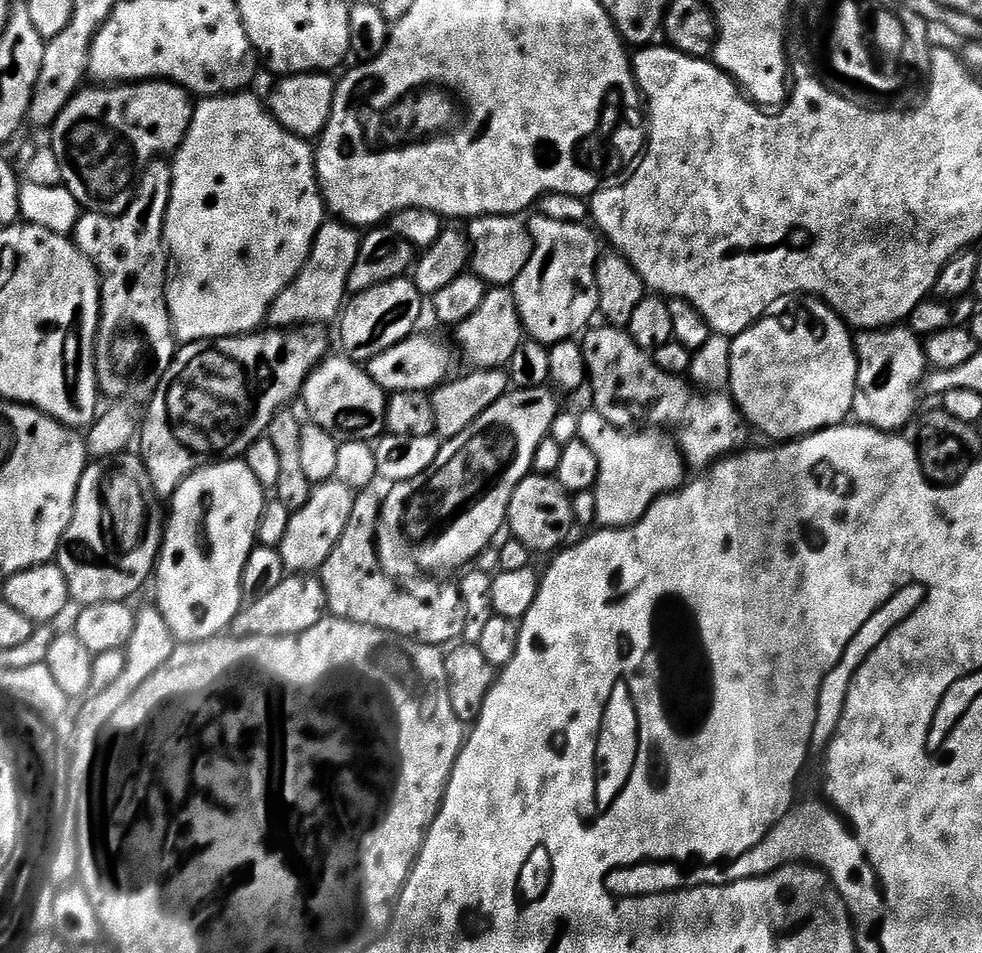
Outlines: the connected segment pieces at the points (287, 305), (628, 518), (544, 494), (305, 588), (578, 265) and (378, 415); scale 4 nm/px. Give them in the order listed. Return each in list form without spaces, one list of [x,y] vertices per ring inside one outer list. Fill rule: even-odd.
[[[339,218],[325,219],[318,230],[316,240],[302,270],[274,302],[268,311],[267,323],[274,328],[294,328],[302,324],[327,325],[327,320],[335,321],[341,315],[346,303],[348,271],[360,256],[362,232],[359,227],[346,224]]]
[[[587,411],[579,413],[577,430],[579,440],[586,442],[586,446],[594,450],[594,458],[598,458],[598,478],[594,489],[596,524],[600,528],[624,528],[641,520],[659,496],[677,491],[685,483],[684,456],[680,453],[680,445],[667,431],[627,432],[606,422],[602,414]]]
[[[529,474],[525,480],[518,482],[510,498],[506,528],[530,553],[555,553],[569,539],[567,536],[571,534],[572,528],[574,529],[572,496],[560,485],[559,480],[550,476]]]
[[[285,575],[274,590],[249,599],[232,619],[230,629],[233,636],[298,636],[301,632],[315,628],[319,620],[325,619],[328,612],[326,590],[319,575]]]
[[[539,214],[532,215],[529,215],[526,220],[533,243],[530,262],[526,262],[526,270],[522,270],[522,274],[518,274],[518,278],[510,287],[515,294],[515,304],[518,306],[520,321],[523,322],[525,333],[540,344],[551,346],[569,339],[576,335],[574,334],[576,332],[581,333],[599,311],[598,282],[595,280],[598,257],[597,237],[587,223],[558,222],[558,218],[546,218]]]
[[[329,355],[306,378],[302,401],[308,411],[307,419],[337,438],[375,441],[386,432],[384,419],[388,396],[355,359],[339,355]]]

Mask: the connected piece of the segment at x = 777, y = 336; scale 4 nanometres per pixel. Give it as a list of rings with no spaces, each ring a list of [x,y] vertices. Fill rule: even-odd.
[[[796,298],[789,304],[792,305],[781,316],[765,314],[745,332],[731,337],[727,383],[730,395],[749,425],[769,436],[772,442],[798,440],[823,428],[845,423],[852,416],[858,382],[858,360],[849,325],[819,298]]]

